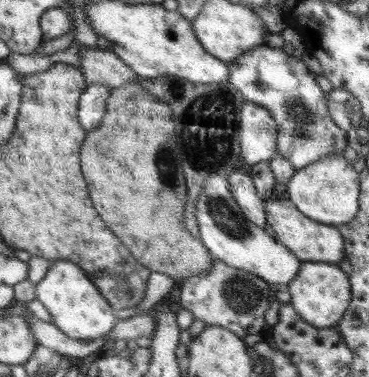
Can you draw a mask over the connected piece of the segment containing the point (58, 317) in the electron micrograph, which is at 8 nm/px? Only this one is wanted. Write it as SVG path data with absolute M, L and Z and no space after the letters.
M51 262L44 279L36 284L36 298L51 314L51 322L71 338L97 340L116 326L117 314L86 271L73 262Z

